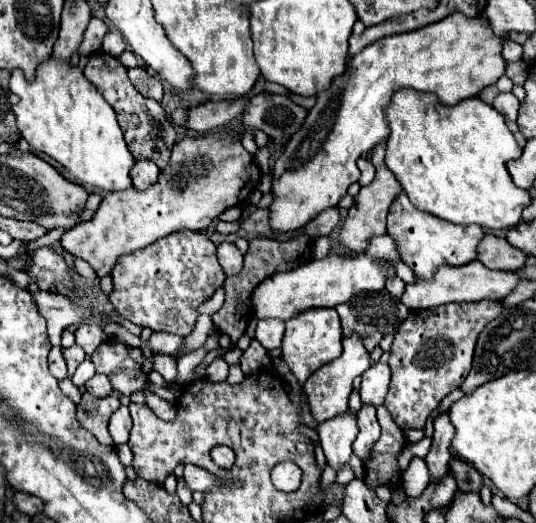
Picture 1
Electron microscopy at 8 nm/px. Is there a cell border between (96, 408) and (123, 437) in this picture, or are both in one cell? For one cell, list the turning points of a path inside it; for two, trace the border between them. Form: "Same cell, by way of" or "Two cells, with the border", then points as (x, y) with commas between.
Two cells, with the border (115, 447), (113, 438), (109, 433), (108, 426), (110, 418), (117, 412), (117, 409), (119, 409), (123, 402)

